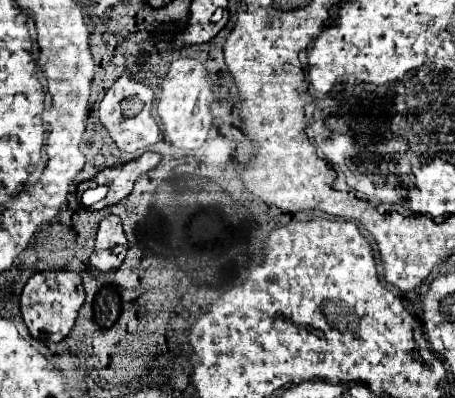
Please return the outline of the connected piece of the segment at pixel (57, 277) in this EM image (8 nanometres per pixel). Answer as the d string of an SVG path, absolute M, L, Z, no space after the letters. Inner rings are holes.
M56 269L56 271L34 273L24 285L24 291L20 297L22 319L28 331L32 333L32 337L44 337L46 341L62 341L72 329L76 315L84 303L84 297L86 297L84 285L76 271Z

